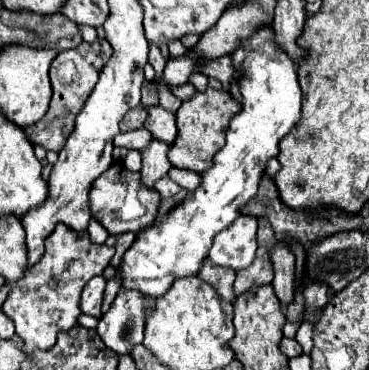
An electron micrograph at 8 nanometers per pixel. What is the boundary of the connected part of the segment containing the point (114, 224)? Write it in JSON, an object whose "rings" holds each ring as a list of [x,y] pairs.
{"rings":[[[115,162],[105,170],[91,186],[89,202],[91,202],[91,214],[95,220],[101,222],[109,230],[109,234],[123,234],[123,232],[139,232],[145,226],[149,226],[155,220],[157,206],[159,206],[159,194],[153,188],[147,188],[139,180],[139,172],[127,170],[121,162]]]}

